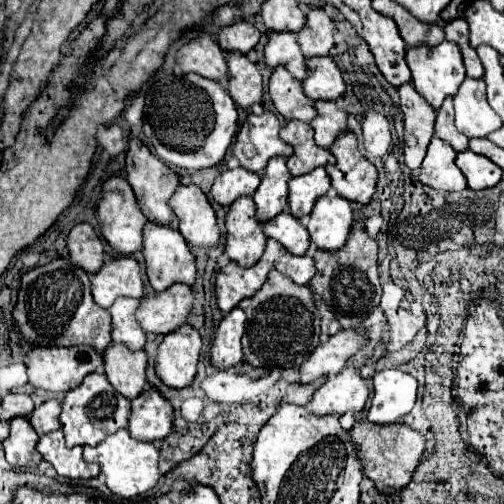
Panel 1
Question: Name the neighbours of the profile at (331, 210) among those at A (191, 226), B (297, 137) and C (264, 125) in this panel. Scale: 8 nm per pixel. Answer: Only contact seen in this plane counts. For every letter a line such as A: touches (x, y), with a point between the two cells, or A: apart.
A: apart
B: apart
C: apart

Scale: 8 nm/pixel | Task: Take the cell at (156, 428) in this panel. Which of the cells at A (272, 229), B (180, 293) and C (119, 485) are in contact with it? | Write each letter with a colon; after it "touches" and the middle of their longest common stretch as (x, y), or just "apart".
A: apart
B: apart
C: touches (138, 439)

